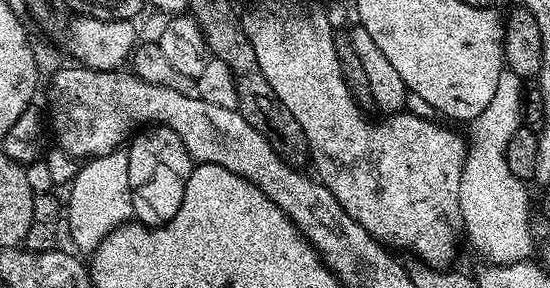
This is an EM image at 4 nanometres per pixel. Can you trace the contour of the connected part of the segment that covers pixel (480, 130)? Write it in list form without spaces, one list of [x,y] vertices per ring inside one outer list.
[[[508,68],[501,71],[495,87],[491,104],[479,112],[479,116],[468,123],[467,153],[463,164],[463,176],[459,184],[459,208],[463,223],[463,234],[469,242],[485,257],[486,263],[495,266],[510,266],[512,262],[524,262],[533,250],[533,226],[529,223],[529,190],[526,183],[507,168],[507,140],[523,124],[523,80]]]

